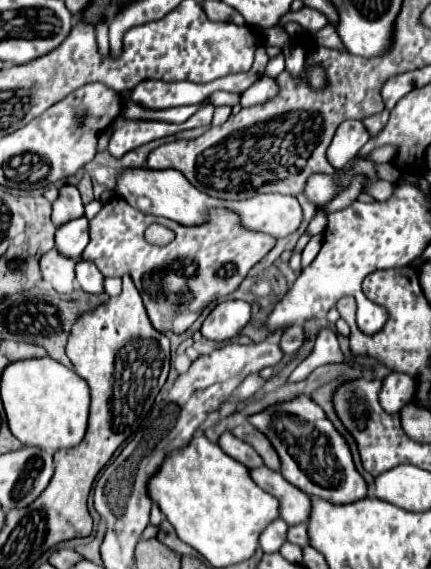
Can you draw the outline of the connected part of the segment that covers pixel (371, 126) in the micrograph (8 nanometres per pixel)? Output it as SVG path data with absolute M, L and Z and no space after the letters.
M385 109L385 111L381 111L379 115L371 115L369 119L365 119L365 121L363 121L363 125L367 127L369 135L371 135L371 137L375 137L375 135L379 135L379 131L383 131L383 127L385 127L387 119L389 119L389 111Z

